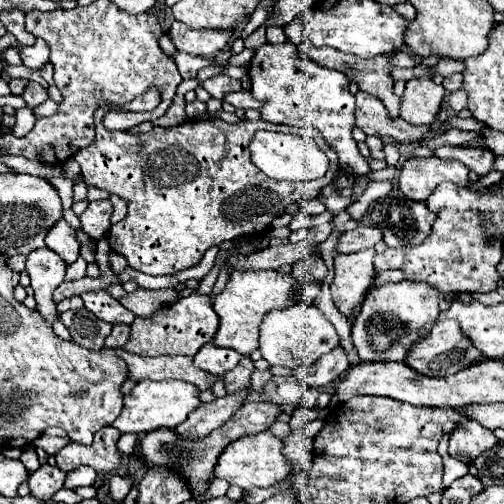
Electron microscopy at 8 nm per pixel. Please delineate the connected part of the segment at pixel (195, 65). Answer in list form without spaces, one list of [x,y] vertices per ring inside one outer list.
[[[174,51],[172,55],[182,79],[194,79],[196,73],[202,69],[202,67],[208,67],[210,65],[210,59],[204,59],[204,57],[196,57],[196,55],[188,55],[188,53],[180,53],[180,51]]]

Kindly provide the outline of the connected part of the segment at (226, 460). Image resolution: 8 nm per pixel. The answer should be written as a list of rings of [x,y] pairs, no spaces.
[[[262,431],[256,435],[246,435],[232,441],[220,455],[214,475],[226,479],[230,485],[238,485],[244,491],[250,487],[272,487],[274,483],[282,481],[290,471],[290,463],[282,457],[282,441],[274,437],[270,431]]]

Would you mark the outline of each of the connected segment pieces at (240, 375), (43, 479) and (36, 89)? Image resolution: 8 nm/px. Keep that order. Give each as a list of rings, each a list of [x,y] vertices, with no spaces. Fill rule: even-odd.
[[[242,357],[238,367],[234,367],[232,371],[228,371],[224,375],[224,385],[226,385],[226,393],[238,393],[244,389],[250,389],[250,375],[254,371],[254,363],[250,357]]]
[[[42,465],[38,471],[34,471],[28,479],[30,483],[30,491],[34,497],[40,497],[40,499],[48,499],[52,497],[56,491],[62,489],[64,485],[64,479],[66,479],[66,473],[60,471],[58,467],[52,467],[52,465]]]
[[[28,83],[28,87],[26,87],[26,91],[24,91],[24,101],[26,101],[26,105],[28,107],[38,107],[40,103],[44,103],[48,99],[48,93],[46,93],[46,89],[42,87],[42,85],[38,85],[38,83]]]

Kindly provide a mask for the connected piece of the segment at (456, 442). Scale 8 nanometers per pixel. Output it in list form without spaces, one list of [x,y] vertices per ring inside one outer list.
[[[466,419],[458,425],[456,433],[450,435],[448,453],[450,453],[450,457],[454,457],[462,463],[470,463],[480,453],[492,449],[494,445],[498,445],[498,441],[496,441],[496,435],[492,431],[484,429],[474,419]]]

